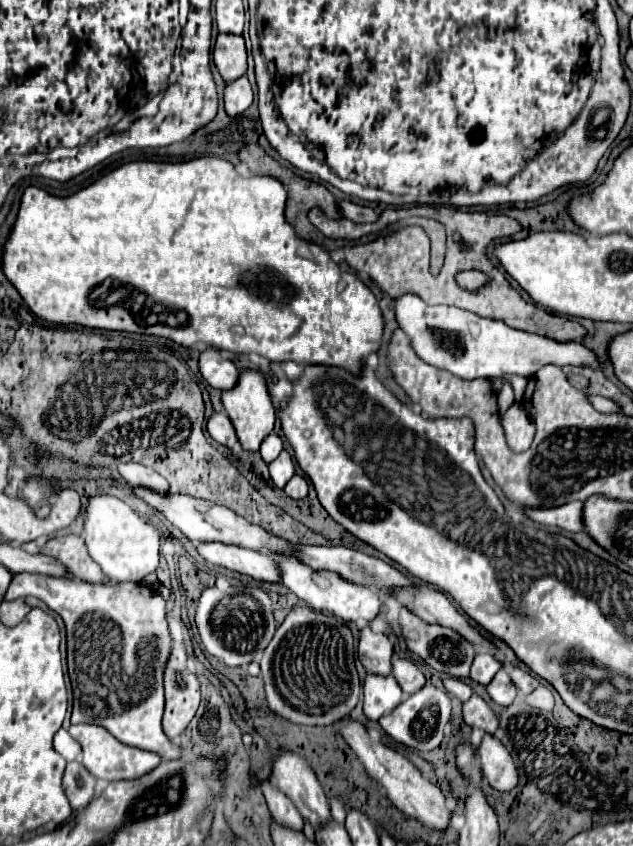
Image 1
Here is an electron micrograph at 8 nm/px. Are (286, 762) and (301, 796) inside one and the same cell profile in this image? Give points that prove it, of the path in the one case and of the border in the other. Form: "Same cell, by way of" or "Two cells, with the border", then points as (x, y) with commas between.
Same cell, by way of (294, 778)

